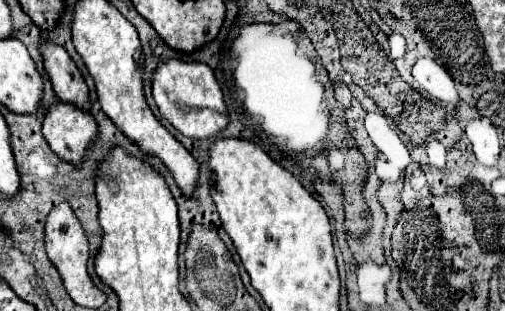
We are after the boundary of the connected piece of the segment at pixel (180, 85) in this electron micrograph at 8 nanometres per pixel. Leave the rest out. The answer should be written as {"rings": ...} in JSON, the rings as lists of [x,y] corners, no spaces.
{"rings":[[[167,60],[165,64],[159,64],[153,76],[153,98],[161,116],[187,138],[205,140],[217,136],[229,126],[229,112],[221,86],[207,64],[181,60]]]}

